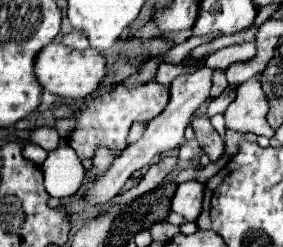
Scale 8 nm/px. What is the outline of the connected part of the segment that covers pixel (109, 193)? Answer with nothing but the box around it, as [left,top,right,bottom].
[87,67,213,204]

